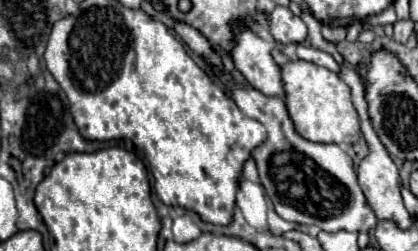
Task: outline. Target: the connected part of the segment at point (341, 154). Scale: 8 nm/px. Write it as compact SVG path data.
M224 73L220 77L220 81L224 85L228 85L232 89L232 97L236 101L236 105L252 119L260 121L266 131L268 131L268 139L254 149L252 157L258 165L258 173L260 173L260 181L262 181L262 187L266 189L266 195L270 197L270 201L274 203L274 209L276 213L286 219L286 221L294 221L294 223L302 223L302 225L316 225L320 227L322 231L370 231L376 227L378 219L374 215L372 209L368 209L368 203L366 203L366 197L358 185L358 179L356 179L356 171L354 171L354 163L350 159L350 155L338 147L338 145L328 145L328 143L314 143L314 141L308 141L304 137L300 137L294 129L294 123L288 115L288 109L286 109L286 103L278 97L266 97L262 95L260 91L256 89L244 89L242 85L238 85L230 73Z

